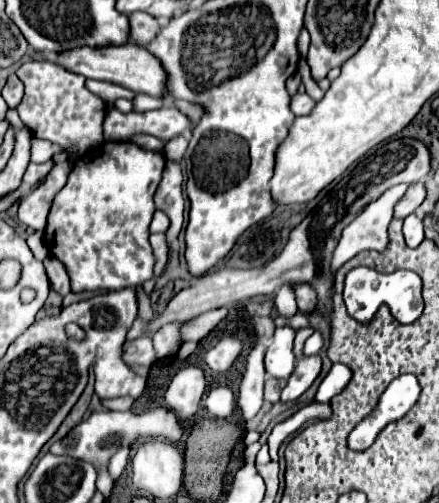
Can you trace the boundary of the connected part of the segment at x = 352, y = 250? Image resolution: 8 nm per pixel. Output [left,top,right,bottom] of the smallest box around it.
[331,185,407,275]

